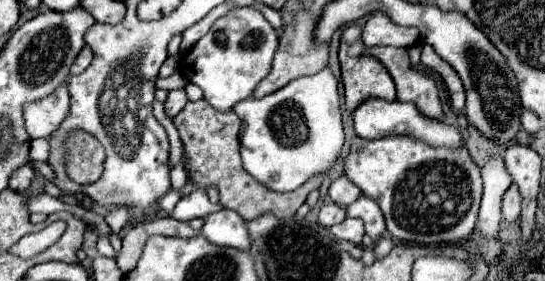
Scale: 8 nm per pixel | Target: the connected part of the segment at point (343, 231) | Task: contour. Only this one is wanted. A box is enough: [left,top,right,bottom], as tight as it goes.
[329,218,365,244]

